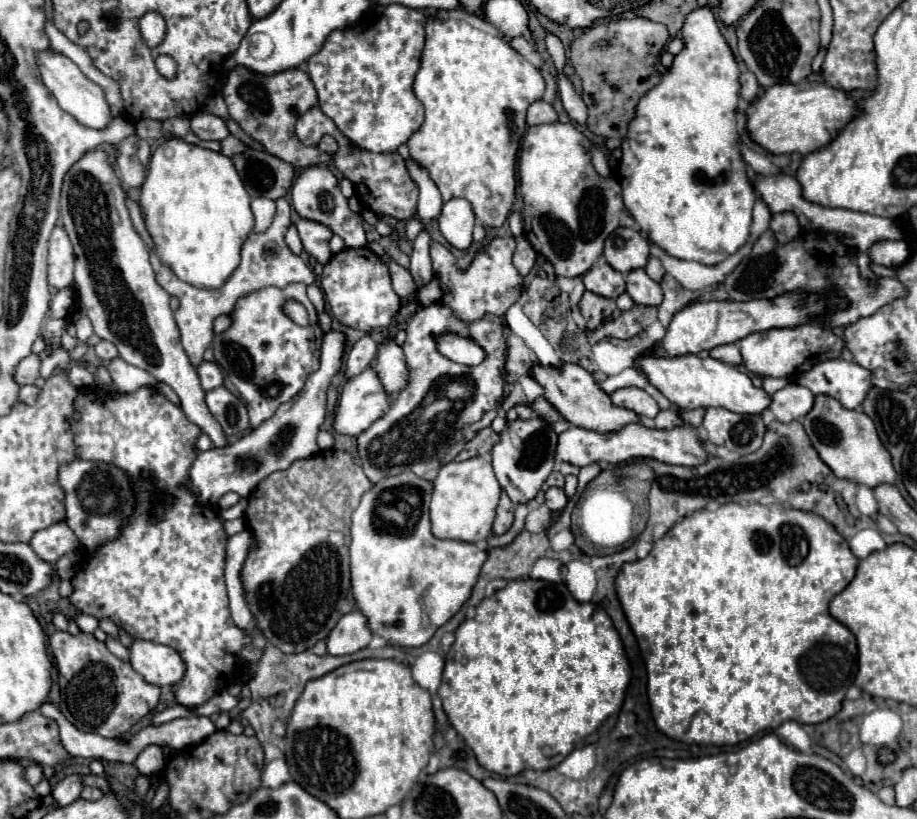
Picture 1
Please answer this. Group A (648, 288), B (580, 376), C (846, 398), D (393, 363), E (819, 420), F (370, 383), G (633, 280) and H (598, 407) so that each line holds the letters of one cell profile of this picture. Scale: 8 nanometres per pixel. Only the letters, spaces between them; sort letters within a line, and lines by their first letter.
A G
B H
C
D
E
F

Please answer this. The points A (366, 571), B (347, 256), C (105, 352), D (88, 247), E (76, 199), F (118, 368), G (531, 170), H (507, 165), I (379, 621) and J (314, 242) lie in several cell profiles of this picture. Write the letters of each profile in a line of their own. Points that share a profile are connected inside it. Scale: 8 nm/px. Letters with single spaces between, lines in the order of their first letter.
A I
B
C
D E
F
G
H
J

